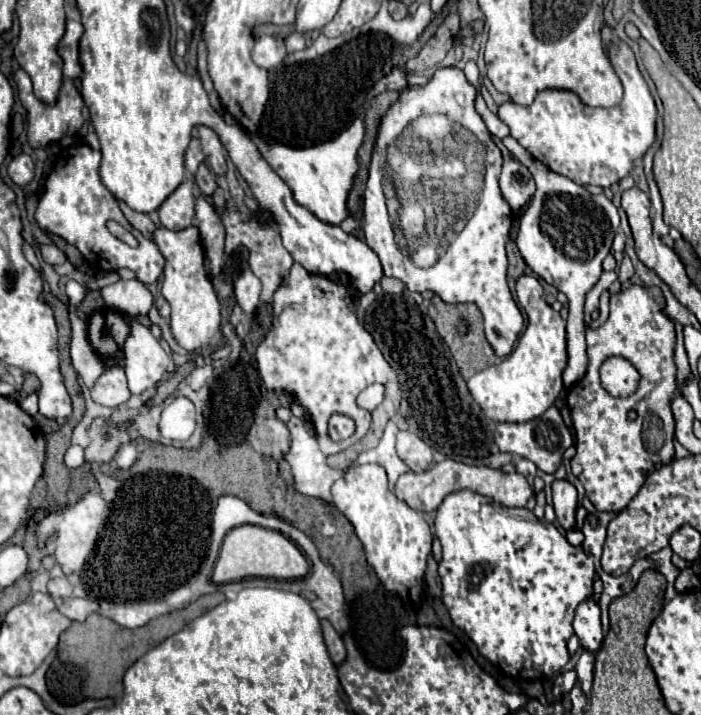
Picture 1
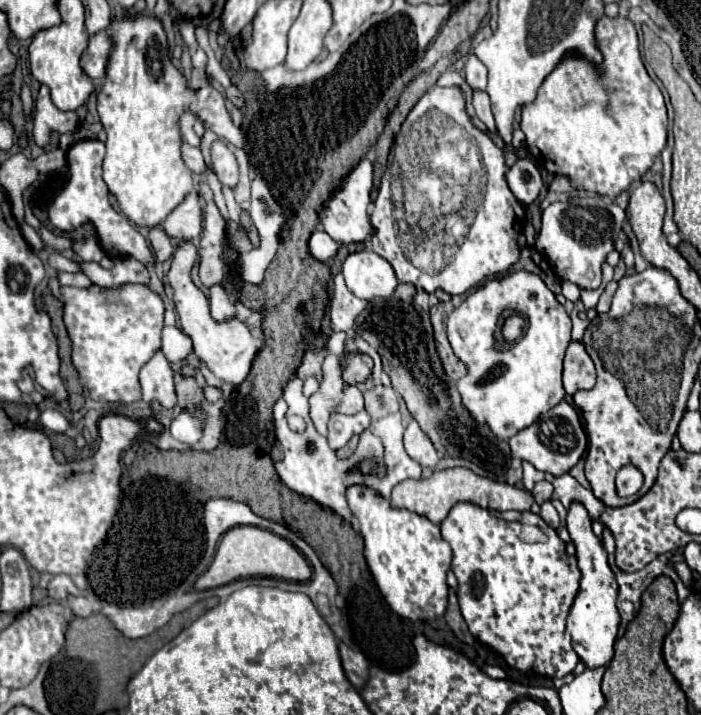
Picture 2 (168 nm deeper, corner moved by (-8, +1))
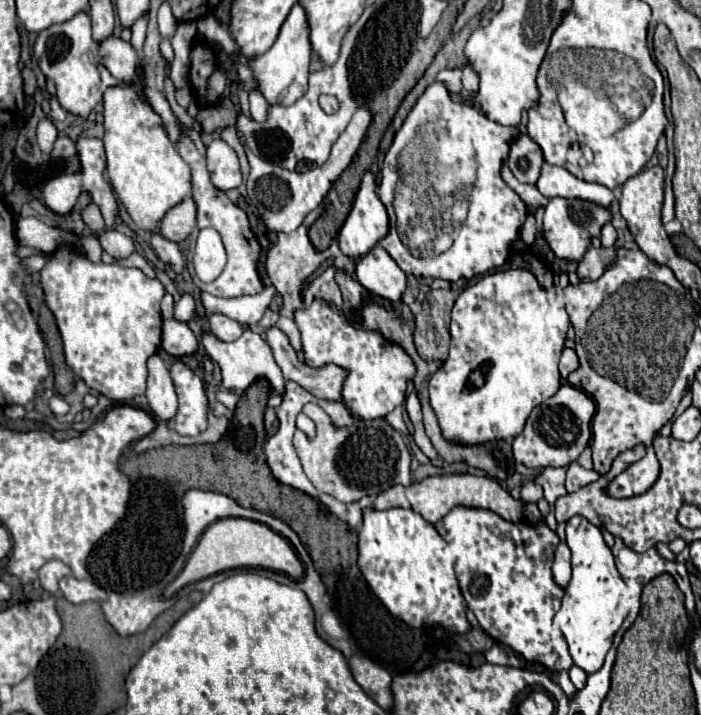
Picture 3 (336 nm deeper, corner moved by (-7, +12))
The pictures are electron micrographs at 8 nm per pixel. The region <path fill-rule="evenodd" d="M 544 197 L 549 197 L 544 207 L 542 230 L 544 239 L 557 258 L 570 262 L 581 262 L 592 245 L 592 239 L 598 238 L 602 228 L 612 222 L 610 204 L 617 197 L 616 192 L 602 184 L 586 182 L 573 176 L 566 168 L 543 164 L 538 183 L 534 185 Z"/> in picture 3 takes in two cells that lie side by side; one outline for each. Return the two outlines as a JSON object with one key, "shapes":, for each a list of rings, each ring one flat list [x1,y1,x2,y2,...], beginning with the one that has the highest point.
{"shapes":[[[543,164,538,183,534,185,544,197,580,198,606,207,617,197,616,192,602,184,586,182,573,176,566,168]],[[551,197,544,207,542,230,544,239,557,258,570,262,581,262,592,245,592,239,598,238,602,228,612,222,609,207,581,200,580,198]]]}

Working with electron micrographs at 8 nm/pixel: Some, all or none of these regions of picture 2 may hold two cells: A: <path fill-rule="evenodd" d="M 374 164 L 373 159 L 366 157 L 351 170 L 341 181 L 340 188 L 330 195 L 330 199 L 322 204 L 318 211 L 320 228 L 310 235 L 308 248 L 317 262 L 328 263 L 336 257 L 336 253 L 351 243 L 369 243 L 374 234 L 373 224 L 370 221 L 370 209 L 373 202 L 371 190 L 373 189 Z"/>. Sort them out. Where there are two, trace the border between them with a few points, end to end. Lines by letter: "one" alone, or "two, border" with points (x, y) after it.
A: two, border (320, 228), (331, 237), (341, 248)

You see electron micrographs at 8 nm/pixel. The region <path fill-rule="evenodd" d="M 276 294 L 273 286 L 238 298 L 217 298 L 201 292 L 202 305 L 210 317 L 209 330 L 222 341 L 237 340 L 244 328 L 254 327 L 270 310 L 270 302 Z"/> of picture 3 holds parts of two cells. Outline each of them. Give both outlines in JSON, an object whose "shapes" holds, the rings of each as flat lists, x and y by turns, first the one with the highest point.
{"shapes":[[[273,286,265,287,253,295,238,298,217,298,207,292,201,292,201,302,207,315,224,314,237,320,244,328,254,327,263,314,270,310,270,302,277,294]],[[213,313,209,317,209,330,220,340,230,342,241,336,244,326,240,325,234,318,220,313]]]}

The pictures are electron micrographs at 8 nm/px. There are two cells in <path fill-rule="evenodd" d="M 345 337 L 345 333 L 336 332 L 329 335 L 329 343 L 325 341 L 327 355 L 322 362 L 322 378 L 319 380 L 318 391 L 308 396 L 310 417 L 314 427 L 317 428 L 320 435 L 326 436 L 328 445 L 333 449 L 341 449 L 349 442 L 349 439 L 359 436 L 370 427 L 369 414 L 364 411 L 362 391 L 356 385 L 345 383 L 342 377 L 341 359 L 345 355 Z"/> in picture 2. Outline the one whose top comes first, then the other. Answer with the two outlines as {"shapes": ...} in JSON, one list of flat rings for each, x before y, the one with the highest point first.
{"shapes":[[[336,332,333,335,329,335,329,343,325,341,324,345,327,347,327,355,325,355,322,362,322,378,319,380,318,391,308,396,310,417,318,433,324,436,327,436,328,421,332,414,342,413,342,415,355,415,359,412,364,412,365,408,362,391,356,385,345,383,342,377,343,367,341,359,345,355,345,337,345,333]],[[359,412,355,415,332,414,328,421,328,445,333,449,341,449,349,439,359,436,370,427,369,414]]]}

